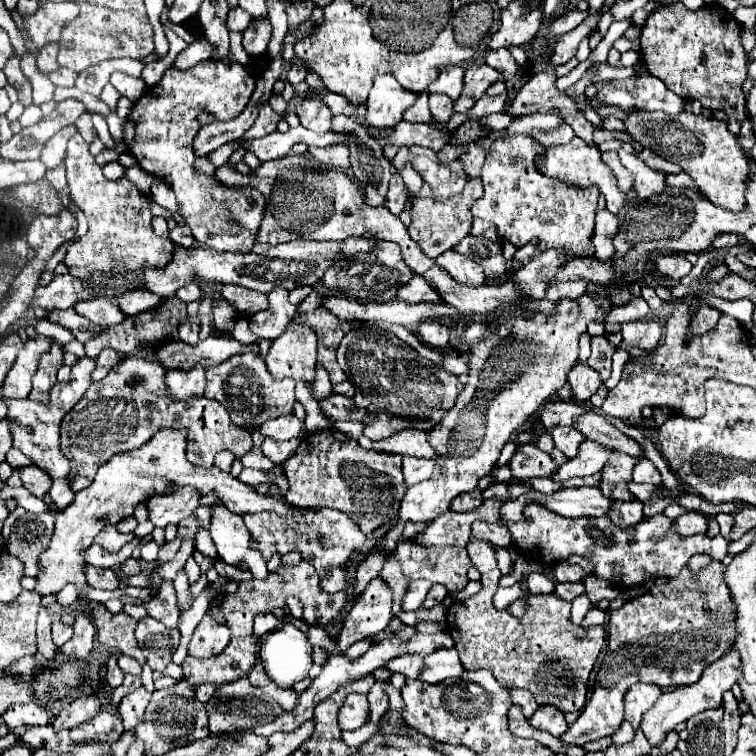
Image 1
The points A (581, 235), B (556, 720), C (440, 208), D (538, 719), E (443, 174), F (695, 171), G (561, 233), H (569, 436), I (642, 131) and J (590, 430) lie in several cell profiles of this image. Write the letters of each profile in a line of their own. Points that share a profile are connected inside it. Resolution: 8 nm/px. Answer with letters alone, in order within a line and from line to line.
A G
B D
C
E
F I
H
J

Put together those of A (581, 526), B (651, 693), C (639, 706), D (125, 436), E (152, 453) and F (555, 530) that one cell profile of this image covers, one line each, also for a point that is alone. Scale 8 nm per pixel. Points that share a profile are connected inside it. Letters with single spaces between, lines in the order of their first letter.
A F
B C
D
E

